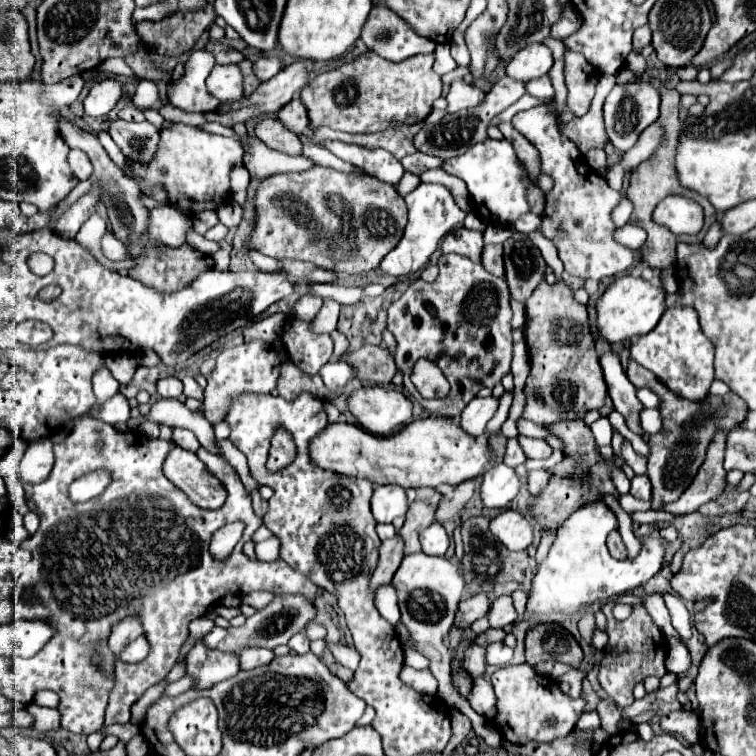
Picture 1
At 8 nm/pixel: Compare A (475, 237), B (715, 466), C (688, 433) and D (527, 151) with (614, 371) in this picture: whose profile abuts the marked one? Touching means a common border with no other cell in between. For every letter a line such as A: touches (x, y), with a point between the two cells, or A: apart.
A: apart
B: apart
C: touches (630, 380)
D: apart

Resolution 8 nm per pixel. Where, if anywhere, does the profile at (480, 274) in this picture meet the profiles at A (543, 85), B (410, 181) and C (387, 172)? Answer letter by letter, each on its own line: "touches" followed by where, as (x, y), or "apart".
A: apart
B: apart
C: apart

